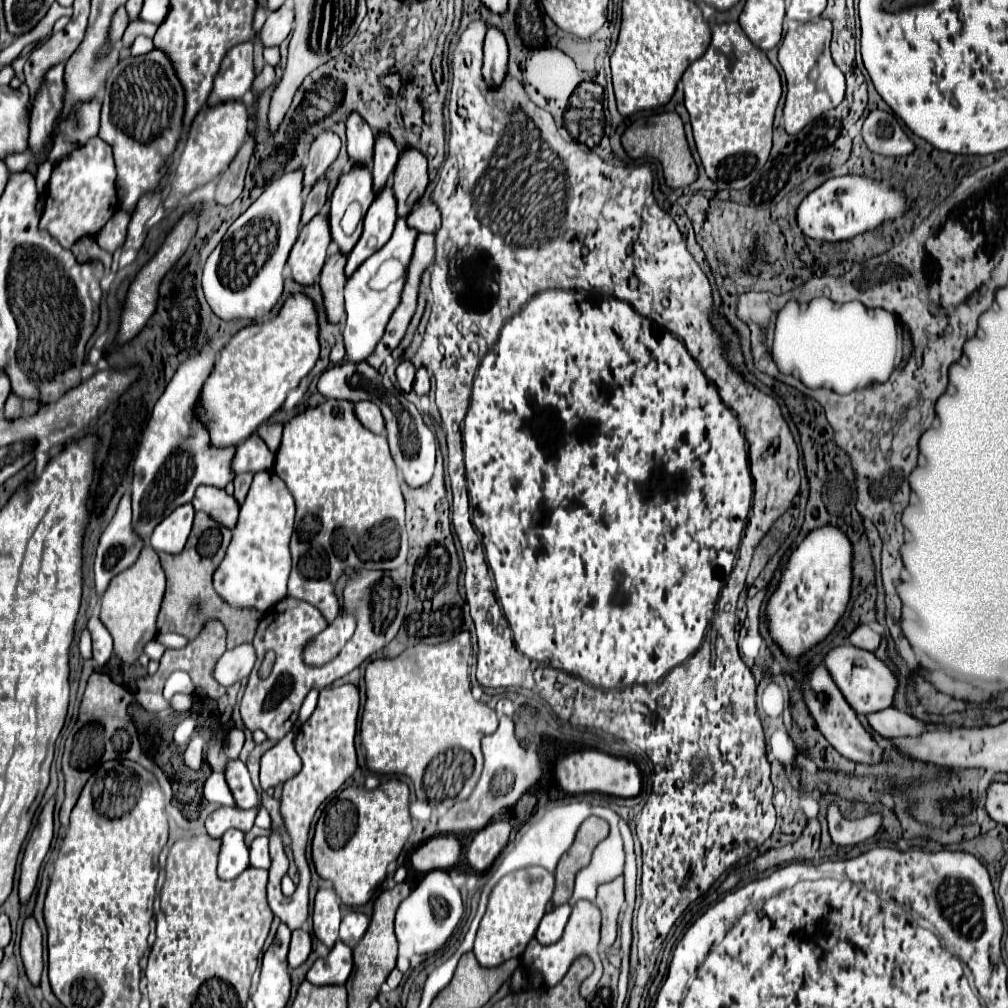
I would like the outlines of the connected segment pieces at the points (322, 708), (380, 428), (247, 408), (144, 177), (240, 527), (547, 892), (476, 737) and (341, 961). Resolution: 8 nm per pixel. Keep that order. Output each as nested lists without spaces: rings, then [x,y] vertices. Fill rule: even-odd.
[[[342,684],[340,688],[322,688],[318,706],[302,724],[296,736],[296,752],[302,758],[304,766],[298,776],[284,782],[282,798],[280,798],[280,816],[284,820],[284,828],[292,840],[292,854],[294,862],[300,872],[300,882],[296,892],[287,898],[284,896],[280,904],[272,906],[273,914],[279,917],[290,930],[300,928],[308,918],[308,886],[310,886],[310,866],[306,860],[306,840],[310,832],[310,824],[314,812],[320,804],[334,792],[342,788],[342,784],[354,774],[356,770],[356,750],[354,750],[354,736],[356,736],[356,718],[358,718],[360,694],[358,686]]]
[[[342,360],[340,364],[334,364],[332,368],[328,368],[320,376],[318,392],[324,398],[344,398],[344,400],[356,402],[356,416],[374,434],[382,434],[384,432],[384,420],[386,420],[390,454],[392,454],[392,458],[394,458],[404,482],[410,488],[420,488],[420,486],[430,482],[430,478],[434,474],[434,464],[436,464],[436,436],[424,424],[422,414],[416,410],[416,406],[406,400],[406,394],[402,390],[392,386],[388,376],[380,376],[366,362],[356,364],[356,362],[350,362],[350,360]],[[358,400],[362,400],[362,402],[358,402]],[[374,402],[380,408],[376,408]]]
[[[292,294],[274,318],[246,326],[224,346],[224,350],[216,358],[212,374],[204,384],[202,398],[196,410],[196,416],[208,424],[212,446],[238,446],[284,404],[288,392],[296,388],[304,376],[308,376],[320,356],[318,334],[320,326],[314,302],[306,294]]]
[[[152,50],[146,56],[124,58],[108,72],[98,136],[112,146],[118,172],[118,198],[124,210],[130,212],[142,194],[156,188],[160,166],[176,150],[182,114],[184,90],[164,52]]]
[[[258,472],[246,496],[246,502],[240,508],[236,528],[232,530],[232,542],[228,552],[214,574],[216,592],[234,608],[256,608],[266,612],[286,596],[286,582],[290,574],[290,536],[294,532],[294,498],[288,492],[286,484],[274,472]]]
[[[530,866],[530,868],[516,870],[512,874],[506,874],[494,886],[488,900],[486,914],[476,934],[474,954],[478,962],[486,968],[494,968],[510,958],[520,956],[526,950],[528,942],[534,938],[534,932],[544,916],[544,910],[552,898],[552,892],[554,892],[554,874],[542,866]]]
[[[460,632],[444,644],[418,644],[396,658],[378,658],[366,666],[366,706],[360,722],[366,764],[376,774],[410,776],[420,800],[424,800],[424,768],[440,752],[464,748],[472,754],[474,768],[480,770],[480,740],[498,728],[496,712],[470,694],[470,654],[470,634]]]
[[[342,940],[334,944],[326,958],[318,958],[308,972],[308,982],[316,986],[324,984],[344,984],[352,972],[352,948],[348,948]]]

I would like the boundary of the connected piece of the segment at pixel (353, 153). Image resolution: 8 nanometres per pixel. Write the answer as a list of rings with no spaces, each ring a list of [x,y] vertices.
[[[352,112],[346,120],[346,142],[348,142],[348,156],[352,164],[372,162],[374,132],[358,112]]]

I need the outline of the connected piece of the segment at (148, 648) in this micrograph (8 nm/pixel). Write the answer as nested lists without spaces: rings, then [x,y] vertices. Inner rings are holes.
[[[152,640],[152,642],[148,642],[144,646],[144,652],[148,654],[150,660],[160,660],[162,654],[164,654],[164,650],[166,650],[166,646],[162,642],[158,642],[158,640]]]

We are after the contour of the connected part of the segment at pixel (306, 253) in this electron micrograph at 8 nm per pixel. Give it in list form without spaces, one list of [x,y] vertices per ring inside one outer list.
[[[316,214],[310,224],[300,230],[300,236],[290,252],[290,274],[298,284],[314,284],[326,262],[326,250],[332,242],[328,214]]]

